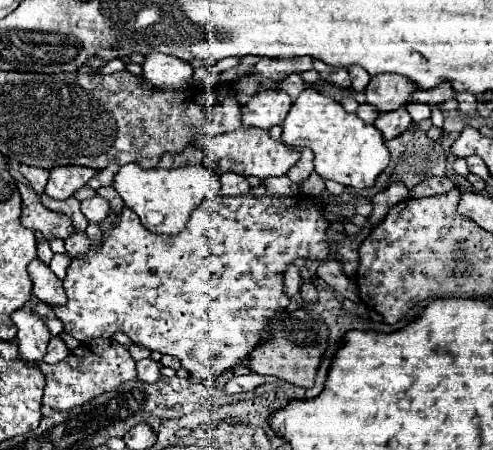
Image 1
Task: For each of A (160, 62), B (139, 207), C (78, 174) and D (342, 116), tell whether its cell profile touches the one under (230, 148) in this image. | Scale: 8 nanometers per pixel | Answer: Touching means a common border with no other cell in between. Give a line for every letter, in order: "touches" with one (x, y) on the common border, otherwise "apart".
A: apart
B: touches (208, 168)
C: apart
D: touches (288, 145)

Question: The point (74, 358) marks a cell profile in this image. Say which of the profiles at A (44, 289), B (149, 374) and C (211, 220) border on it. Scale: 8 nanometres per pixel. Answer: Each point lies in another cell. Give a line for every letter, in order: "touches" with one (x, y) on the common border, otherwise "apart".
A: apart
B: touches (136, 370)
C: touches (97, 337)

